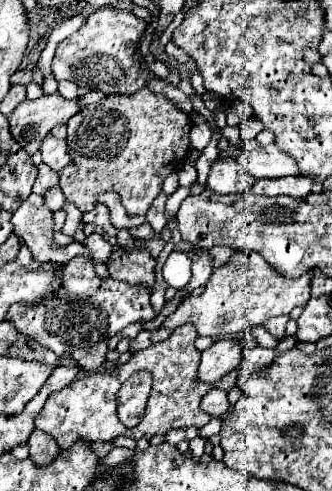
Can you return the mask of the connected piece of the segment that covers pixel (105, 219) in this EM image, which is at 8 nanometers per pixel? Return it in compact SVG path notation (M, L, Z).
M97 205L91 213L85 213L83 215L83 221L101 227L109 237L115 237L117 235L117 229L109 221L109 207L107 205Z

